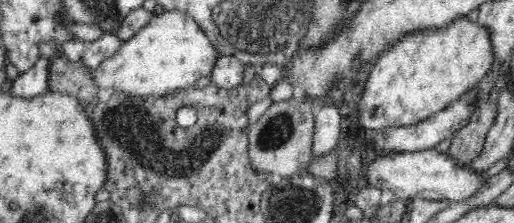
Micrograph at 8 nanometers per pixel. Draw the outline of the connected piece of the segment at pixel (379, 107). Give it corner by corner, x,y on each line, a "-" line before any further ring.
459,16
445,28
419,28
381,52
367,76
358,104
362,129
402,127
443,112
477,88
495,64
492,33
479,22

